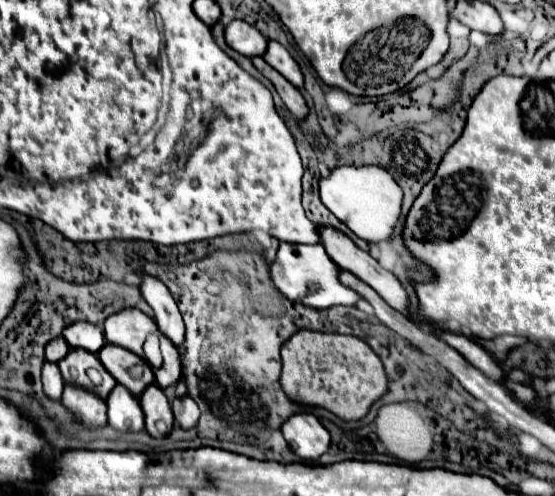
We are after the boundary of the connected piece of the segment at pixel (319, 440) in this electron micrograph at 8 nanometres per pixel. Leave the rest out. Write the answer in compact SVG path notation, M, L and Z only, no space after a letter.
M312 413L292 415L282 425L282 433L290 449L298 457L308 461L316 461L320 455L326 453L330 445L330 433L322 427L322 423Z

